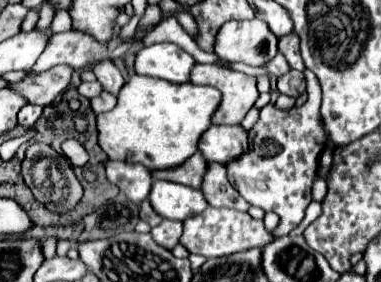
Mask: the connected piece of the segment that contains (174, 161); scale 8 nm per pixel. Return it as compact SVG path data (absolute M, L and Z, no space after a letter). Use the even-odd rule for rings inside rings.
M133 75L123 85L123 91L119 93L115 109L111 109L109 113L97 115L99 147L107 153L109 159L127 161L127 163L141 163L149 171L179 167L197 151L199 137L211 125L211 117L213 117L215 109L219 107L219 103L221 103L221 91L215 87L193 85L193 83L173 85L173 83L163 81L163 79L155 79L155 77L139 79L139 75Z

